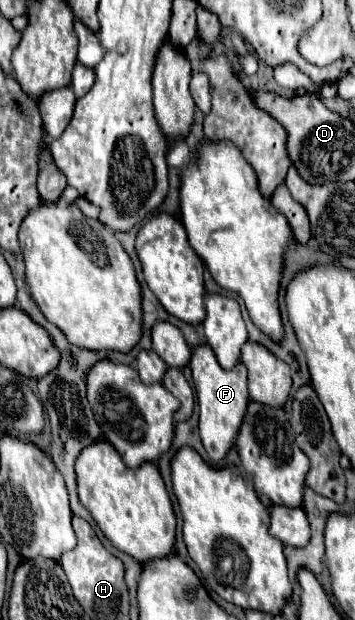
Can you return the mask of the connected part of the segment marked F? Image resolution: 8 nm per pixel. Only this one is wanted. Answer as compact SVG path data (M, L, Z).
M201 343L193 347L189 367L193 371L193 387L199 401L199 435L203 441L203 447L211 461L221 461L227 453L227 449L235 443L237 431L241 427L249 393L247 393L247 369L243 363L238 362L231 371L225 371L219 367L215 353L207 343Z

